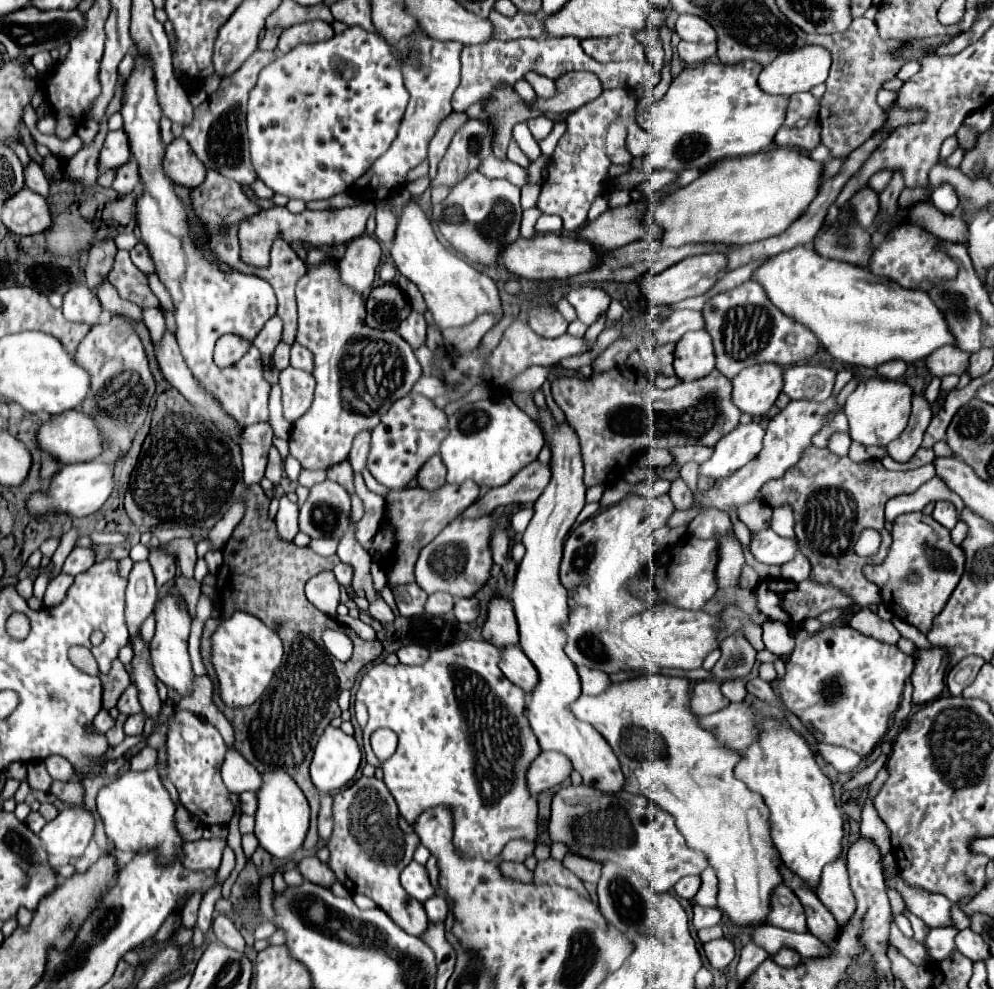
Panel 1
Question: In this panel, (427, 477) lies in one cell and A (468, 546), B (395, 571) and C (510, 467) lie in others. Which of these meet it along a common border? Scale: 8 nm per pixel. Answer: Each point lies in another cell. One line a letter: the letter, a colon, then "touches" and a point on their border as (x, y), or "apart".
A: apart
B: touches (432, 491)
C: touches (444, 466)

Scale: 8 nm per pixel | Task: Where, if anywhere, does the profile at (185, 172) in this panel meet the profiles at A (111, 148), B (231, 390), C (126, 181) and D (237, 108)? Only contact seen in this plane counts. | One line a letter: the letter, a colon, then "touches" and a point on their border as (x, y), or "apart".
A: apart
B: touches (164, 169)
C: apart
D: touches (194, 152)

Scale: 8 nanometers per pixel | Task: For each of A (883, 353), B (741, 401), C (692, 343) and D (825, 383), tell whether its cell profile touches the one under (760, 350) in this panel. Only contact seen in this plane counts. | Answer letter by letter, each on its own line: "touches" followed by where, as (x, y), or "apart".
A: touches (783, 312)
B: touches (757, 364)
C: touches (712, 344)
D: touches (795, 364)

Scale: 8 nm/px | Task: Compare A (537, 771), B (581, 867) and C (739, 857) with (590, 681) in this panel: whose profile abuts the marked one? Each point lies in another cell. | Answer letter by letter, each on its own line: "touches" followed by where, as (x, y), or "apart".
A: apart
B: apart
C: touches (596, 694)

